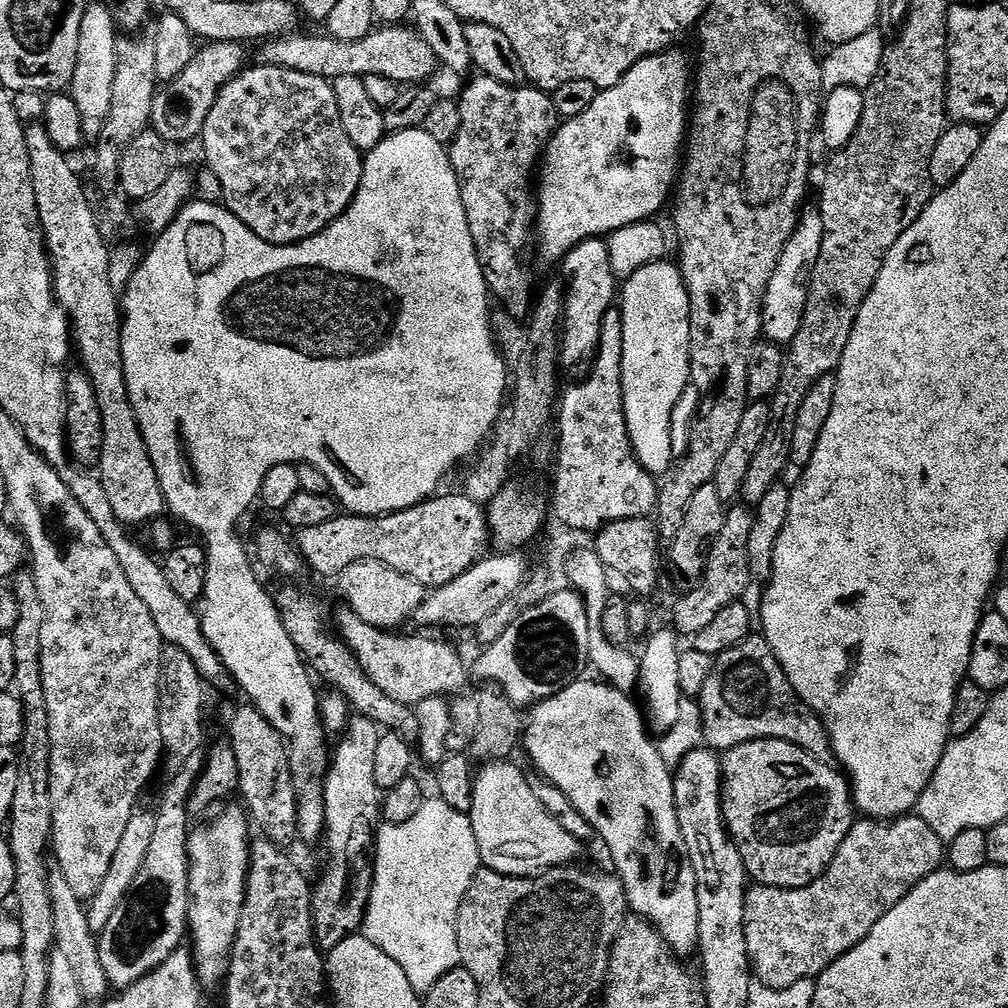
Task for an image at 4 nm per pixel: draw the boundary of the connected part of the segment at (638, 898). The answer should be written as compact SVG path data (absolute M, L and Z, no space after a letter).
M581 678L566 690L554 694L549 700L543 700L541 704L535 705L531 709L532 717L529 720L527 717L526 727L522 732L522 748L523 751L528 751L528 756L532 759L531 767L538 770L540 775L554 786L558 786L558 790L562 790L562 794L566 794L566 798L570 798L570 802L574 802L574 806L584 815L586 822L590 822L590 826L594 826L596 836L599 839L604 839L604 844L608 847L609 854L612 855L613 866L611 865L611 867L614 869L615 875L619 876L620 881L623 882L628 895L629 909L644 920L649 920L660 931L664 941L672 947L677 956L688 958L691 952L693 955L697 951L700 942L698 938L698 890L696 889L694 866L688 857L686 842L682 838L682 830L678 826L678 814L674 806L674 786L672 785L674 772L662 758L659 747L654 743L653 737L646 727L645 715L639 707L636 709L635 702L631 700L633 697L627 692L619 692L617 688L613 688L607 682L599 683L595 684L592 680Z

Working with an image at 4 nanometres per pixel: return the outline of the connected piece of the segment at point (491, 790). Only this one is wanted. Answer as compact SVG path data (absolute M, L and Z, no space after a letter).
M508 760L483 765L475 773L472 825L478 842L481 865L507 876L535 876L547 869L572 866L580 856L582 842L574 834L566 834L562 826L534 798L525 769Z

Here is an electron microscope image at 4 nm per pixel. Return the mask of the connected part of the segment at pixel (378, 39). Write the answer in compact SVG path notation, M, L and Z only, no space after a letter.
M380 26L366 38L358 38L358 42L342 42L327 34L300 35L289 34L263 41L259 45L259 63L270 68L298 70L298 74L314 74L314 78L329 82L351 76L381 76L390 78L401 86L416 86L421 82L428 82L436 68L438 69L434 50L426 46L426 38L422 38L412 26Z

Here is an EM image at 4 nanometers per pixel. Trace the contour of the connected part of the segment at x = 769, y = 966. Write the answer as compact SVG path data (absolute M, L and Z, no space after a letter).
M919 814L894 820L857 819L828 869L810 886L771 888L756 884L745 892L744 929L753 977L771 988L815 980L842 954L854 950L874 930L878 918L894 910L918 882L941 871L945 860L946 842Z

